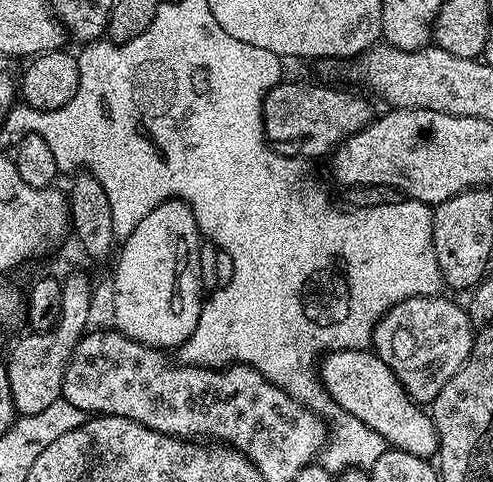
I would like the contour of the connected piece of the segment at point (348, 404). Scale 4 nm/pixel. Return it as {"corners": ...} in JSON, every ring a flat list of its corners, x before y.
{"corners":[[372,350,328,352,320,360,319,378,325,392,341,408,351,413,351,417,359,417,363,425,384,437,390,448,415,453,424,459,438,454,437,427,430,412,406,393,405,386,398,381,396,373]]}

